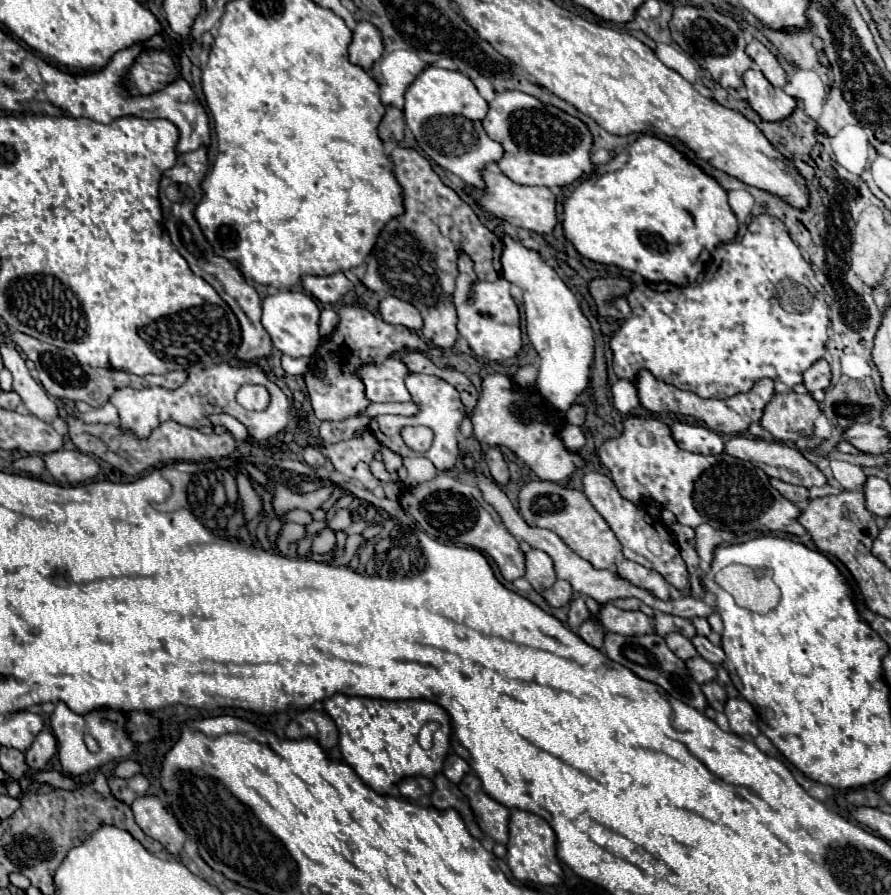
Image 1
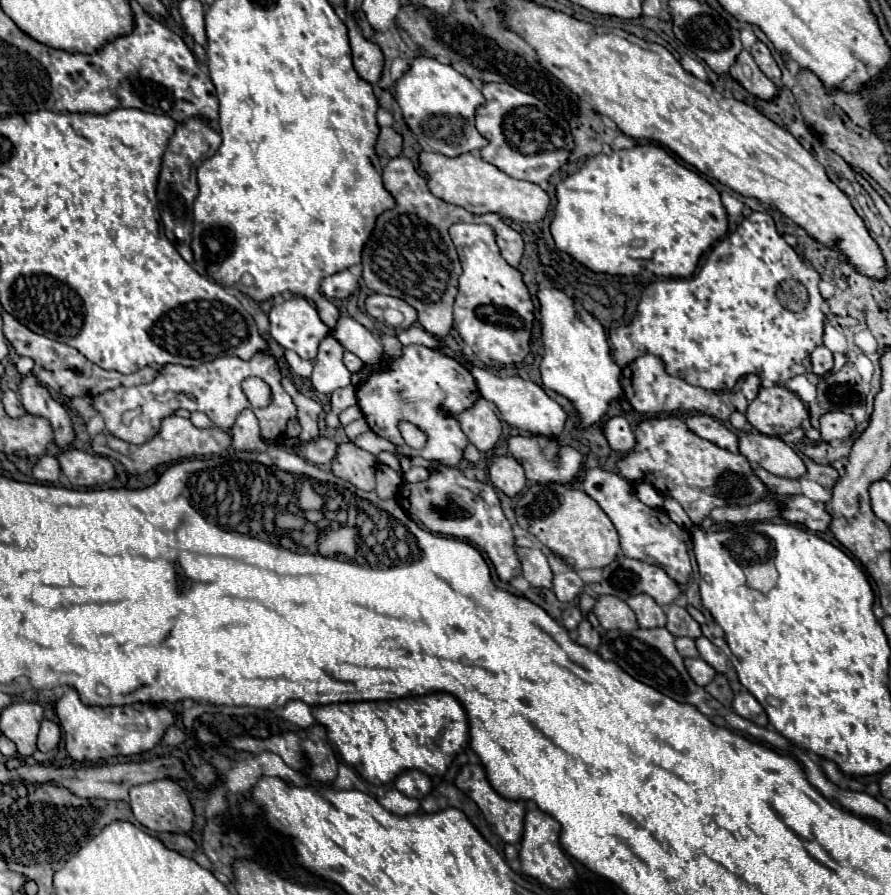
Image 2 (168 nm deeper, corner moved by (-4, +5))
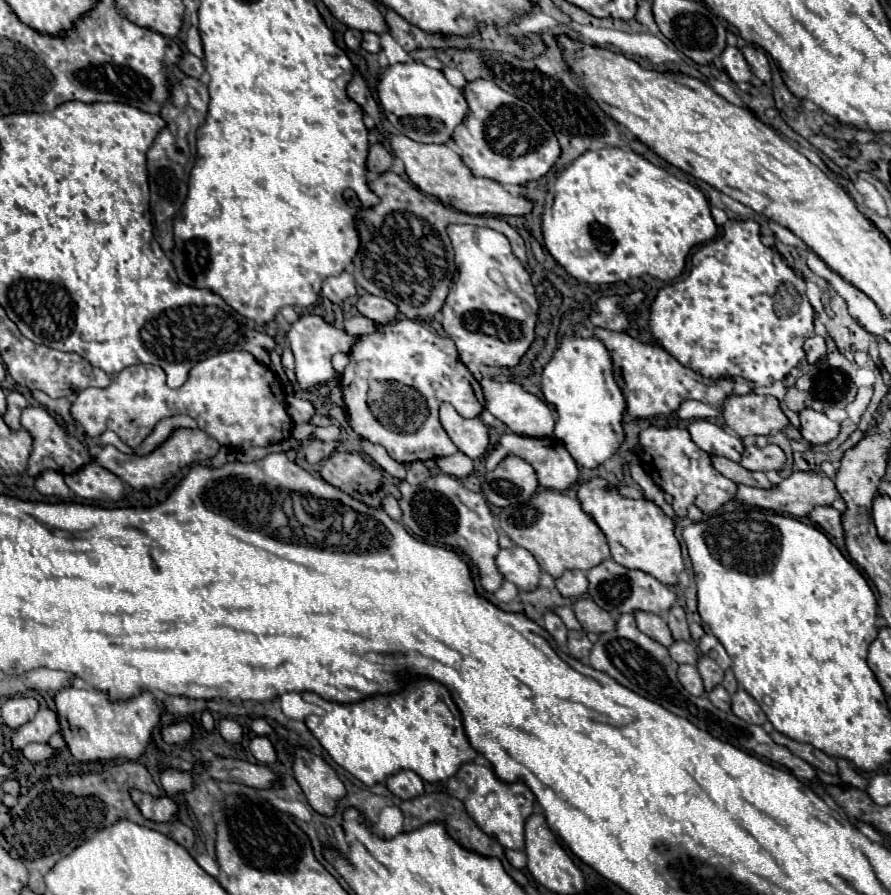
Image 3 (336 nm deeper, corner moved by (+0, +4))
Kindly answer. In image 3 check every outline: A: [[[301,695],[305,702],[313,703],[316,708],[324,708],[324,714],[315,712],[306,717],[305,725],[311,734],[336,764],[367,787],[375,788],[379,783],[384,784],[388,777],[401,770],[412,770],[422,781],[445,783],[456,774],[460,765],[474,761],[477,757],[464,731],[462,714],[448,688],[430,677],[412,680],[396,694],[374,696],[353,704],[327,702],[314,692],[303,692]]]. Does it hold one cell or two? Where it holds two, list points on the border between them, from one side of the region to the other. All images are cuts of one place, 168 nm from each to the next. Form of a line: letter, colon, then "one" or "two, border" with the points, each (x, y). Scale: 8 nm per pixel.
A: one

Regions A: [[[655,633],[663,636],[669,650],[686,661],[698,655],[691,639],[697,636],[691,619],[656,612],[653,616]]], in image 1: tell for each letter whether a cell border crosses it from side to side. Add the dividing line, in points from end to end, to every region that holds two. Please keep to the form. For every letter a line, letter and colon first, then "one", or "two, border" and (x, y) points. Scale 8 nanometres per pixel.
A: two, border (663, 636), (666, 633), (675, 631), (690, 639)

